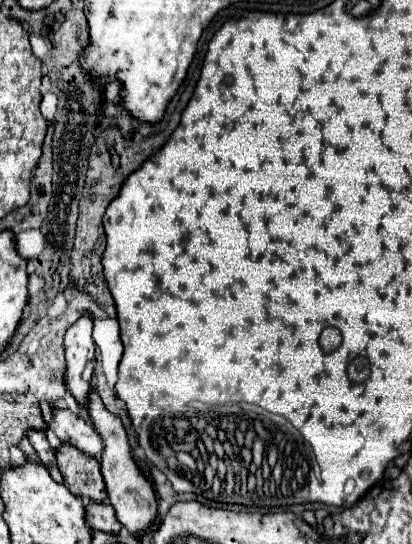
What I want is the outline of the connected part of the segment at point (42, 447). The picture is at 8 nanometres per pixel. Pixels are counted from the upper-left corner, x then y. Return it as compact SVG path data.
M30 432L30 434L28 434L28 440L32 442L34 450L36 450L36 452L38 452L38 456L42 458L42 464L46 464L46 468L54 472L54 468L56 468L56 466L54 466L54 464L52 464L52 466L48 466L48 460L44 458L44 454L50 450L50 444L48 444L48 440L46 440L46 434L44 434L44 432Z

